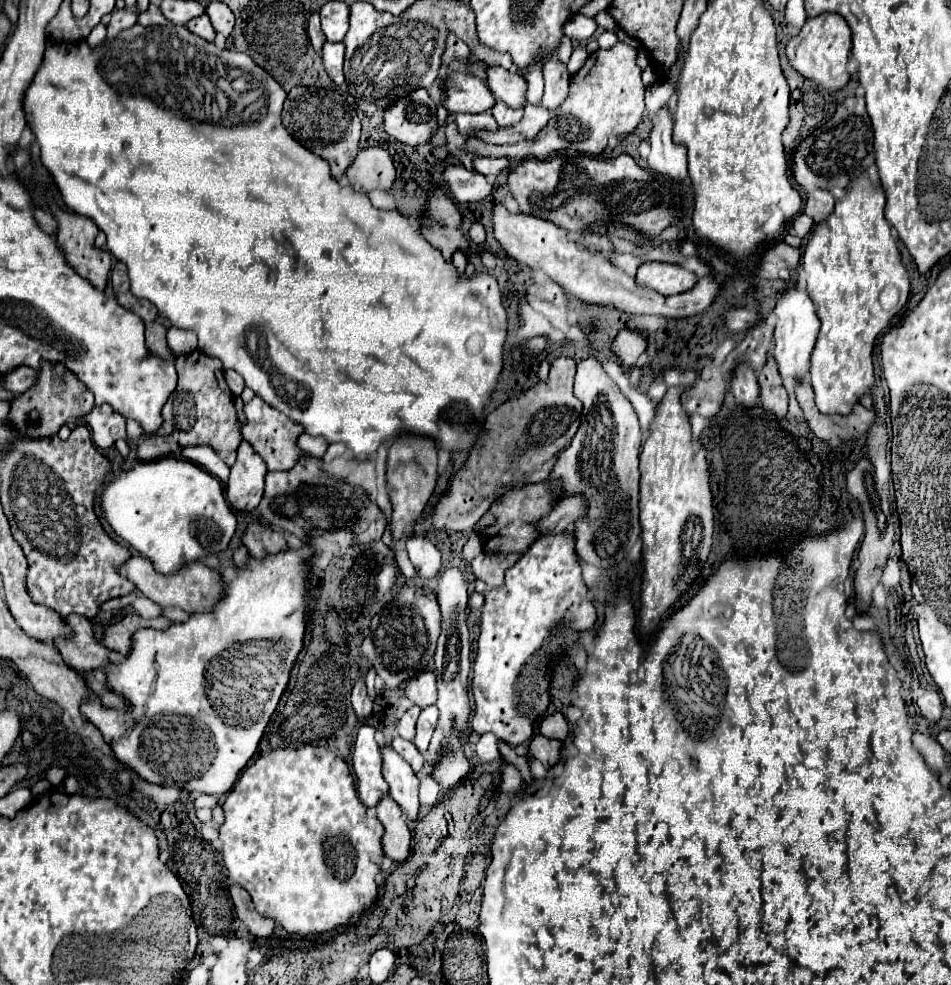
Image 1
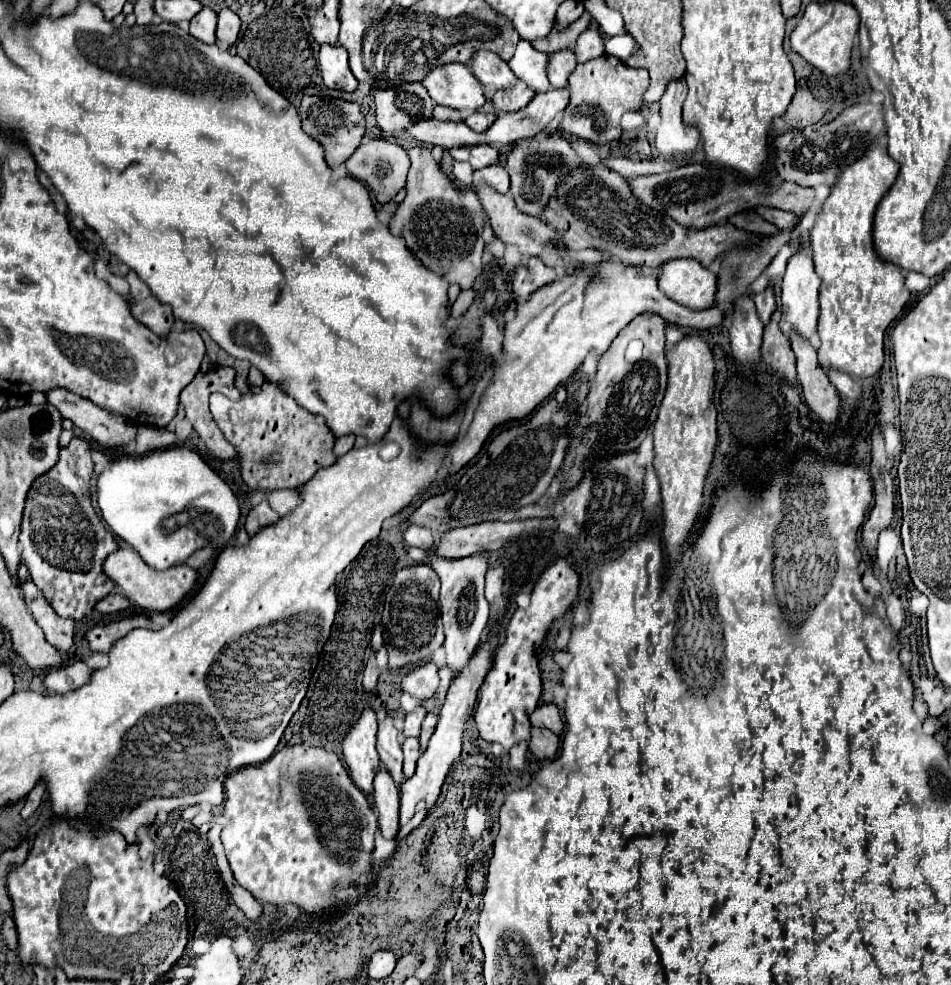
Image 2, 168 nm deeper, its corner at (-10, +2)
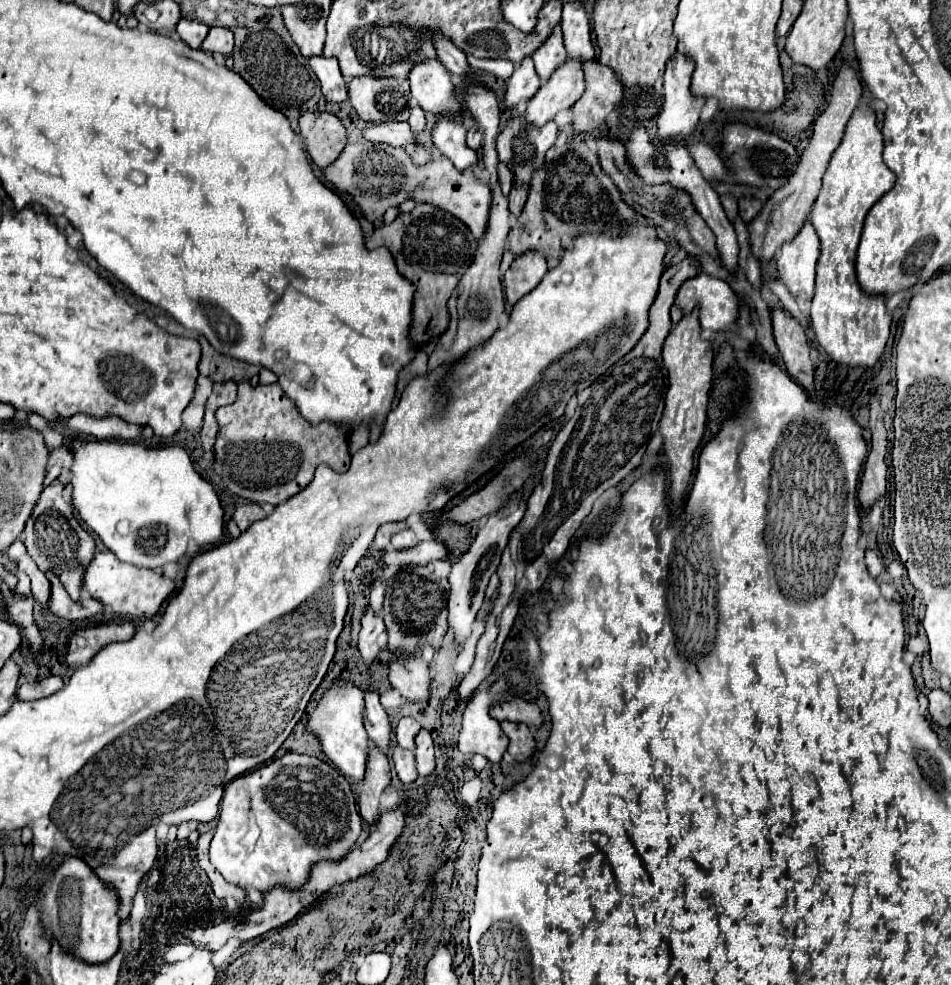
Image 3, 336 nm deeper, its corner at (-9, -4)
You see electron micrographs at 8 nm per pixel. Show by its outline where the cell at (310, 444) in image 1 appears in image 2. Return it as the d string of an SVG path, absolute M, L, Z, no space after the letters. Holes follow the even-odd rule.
M347 435L347 437L339 437L337 443L335 443L335 455L341 457L345 455L347 451L353 449L353 443L355 443L355 435Z

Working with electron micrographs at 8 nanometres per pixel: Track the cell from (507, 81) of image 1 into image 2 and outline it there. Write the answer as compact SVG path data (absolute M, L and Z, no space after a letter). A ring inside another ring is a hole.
M477 51L477 55L471 57L471 71L477 77L477 81L487 89L487 93L493 93L497 89L505 89L517 81L509 65L499 59L491 51Z

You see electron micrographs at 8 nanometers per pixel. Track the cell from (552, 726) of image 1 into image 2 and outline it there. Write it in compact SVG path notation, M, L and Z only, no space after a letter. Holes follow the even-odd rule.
M545 703L545 705L537 707L529 715L529 721L531 721L533 727L545 727L545 729L557 733L557 735L563 731L563 721L561 721L559 709L553 703Z

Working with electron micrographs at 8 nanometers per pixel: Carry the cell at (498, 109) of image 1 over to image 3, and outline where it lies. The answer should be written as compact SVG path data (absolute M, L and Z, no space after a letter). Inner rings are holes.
M528 57L526 61L522 61L522 65L514 71L514 75L508 81L506 87L506 95L504 95L504 105L508 109L516 107L520 101L530 101L540 89L540 79L534 71L534 63Z

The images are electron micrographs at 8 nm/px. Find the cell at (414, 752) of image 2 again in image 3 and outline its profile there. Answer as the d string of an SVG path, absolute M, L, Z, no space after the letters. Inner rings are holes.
M396 747L392 759L394 759L394 769L398 773L398 779L404 785L410 785L418 777L418 771L414 765L414 751L406 751L402 747Z

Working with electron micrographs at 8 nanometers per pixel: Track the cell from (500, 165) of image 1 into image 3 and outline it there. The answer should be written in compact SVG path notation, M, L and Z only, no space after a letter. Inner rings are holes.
M442 117L432 131L434 145L454 163L458 171L470 169L478 163L478 153L466 145L466 131L464 119L454 117Z

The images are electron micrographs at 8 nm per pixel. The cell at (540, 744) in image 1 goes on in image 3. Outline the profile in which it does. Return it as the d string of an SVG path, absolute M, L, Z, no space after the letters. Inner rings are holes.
M502 721L500 725L502 725L502 731L510 737L508 753L512 757L516 757L518 761L526 761L536 749L536 739L530 733L528 725L526 723L508 723L508 721Z

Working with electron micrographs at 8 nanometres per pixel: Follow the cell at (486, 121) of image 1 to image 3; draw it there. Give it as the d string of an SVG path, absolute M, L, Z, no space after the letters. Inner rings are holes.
M474 125L474 127L470 127L470 129L468 129L466 143L470 145L470 149L476 149L476 151L478 151L478 149L482 147L482 137L484 137L484 135L482 135L482 131Z

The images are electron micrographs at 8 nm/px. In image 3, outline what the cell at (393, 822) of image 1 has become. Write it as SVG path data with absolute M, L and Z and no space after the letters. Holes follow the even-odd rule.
M370 747L370 763L366 767L366 781L358 787L358 809L366 823L372 827L378 823L378 809L380 809L380 795L390 785L390 763L388 757L376 749Z

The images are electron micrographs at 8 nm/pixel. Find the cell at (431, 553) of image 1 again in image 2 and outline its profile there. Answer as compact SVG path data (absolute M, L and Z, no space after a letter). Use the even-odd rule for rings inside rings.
M411 525L411 527L405 531L403 539L405 539L405 545L407 545L407 547L421 547L421 549L425 549L425 551L433 545L433 533L431 533L431 529L427 529L427 527Z

